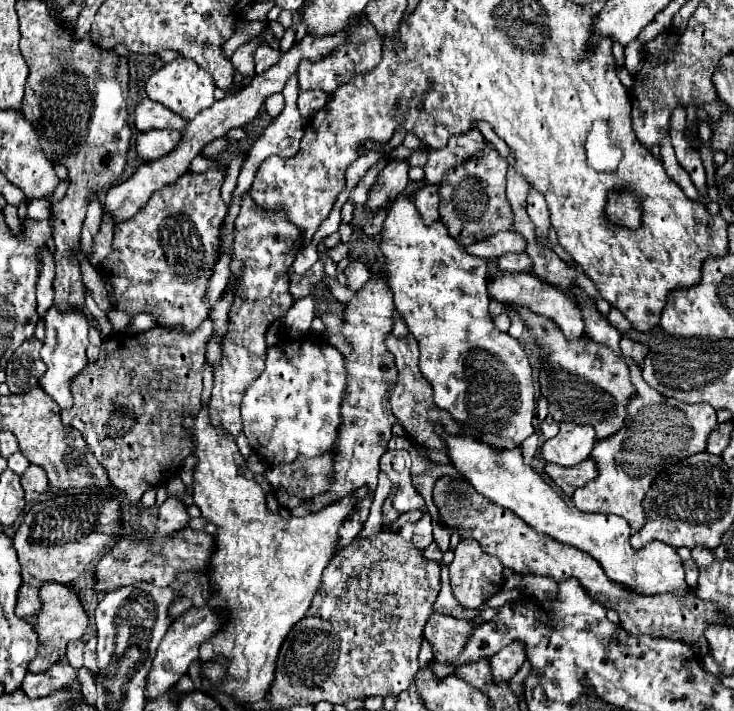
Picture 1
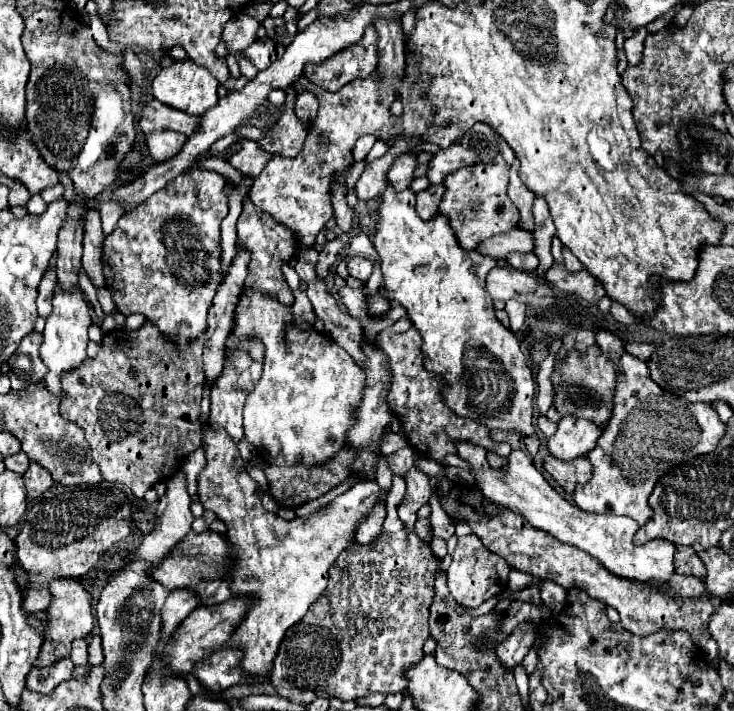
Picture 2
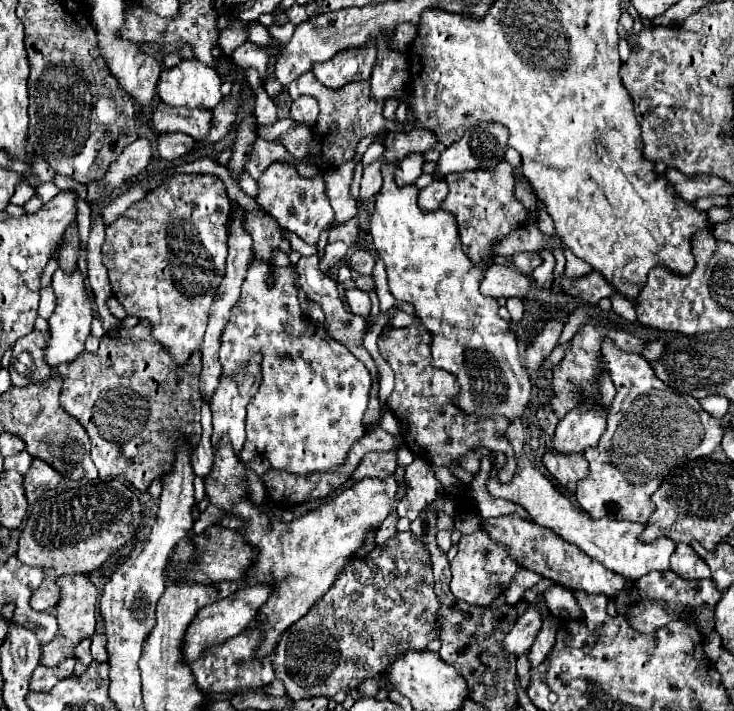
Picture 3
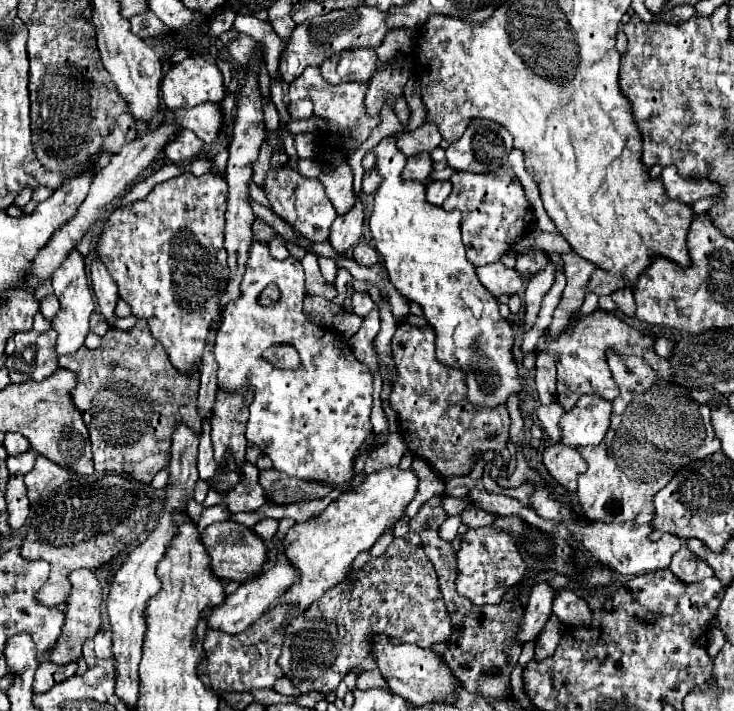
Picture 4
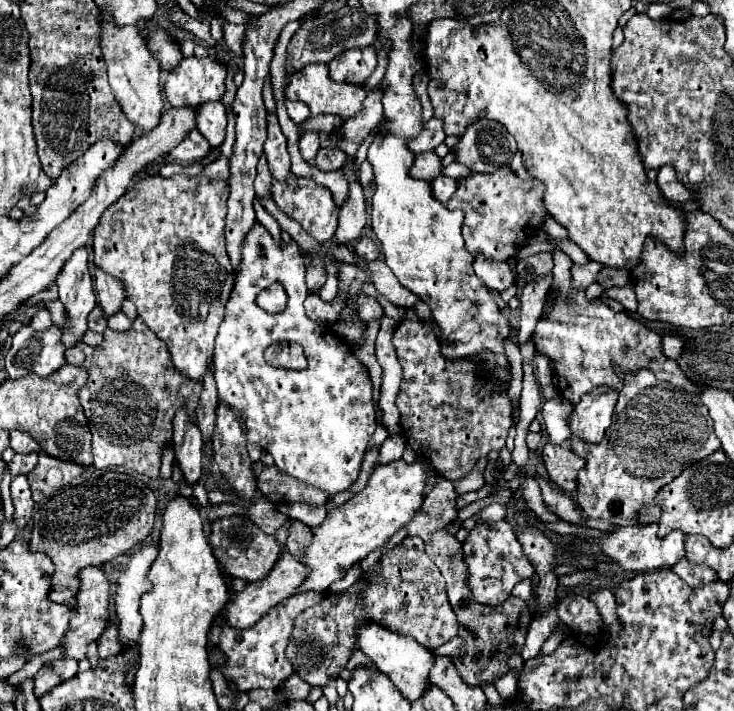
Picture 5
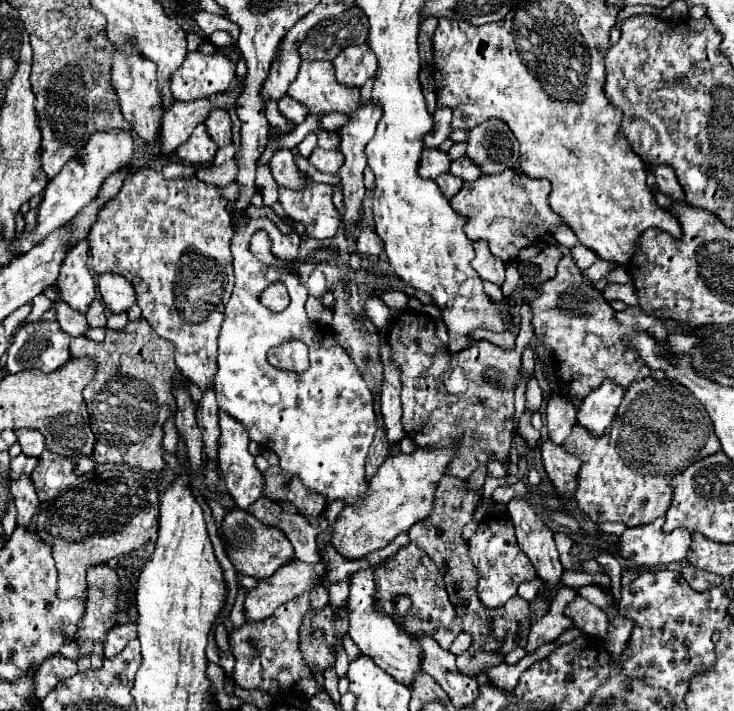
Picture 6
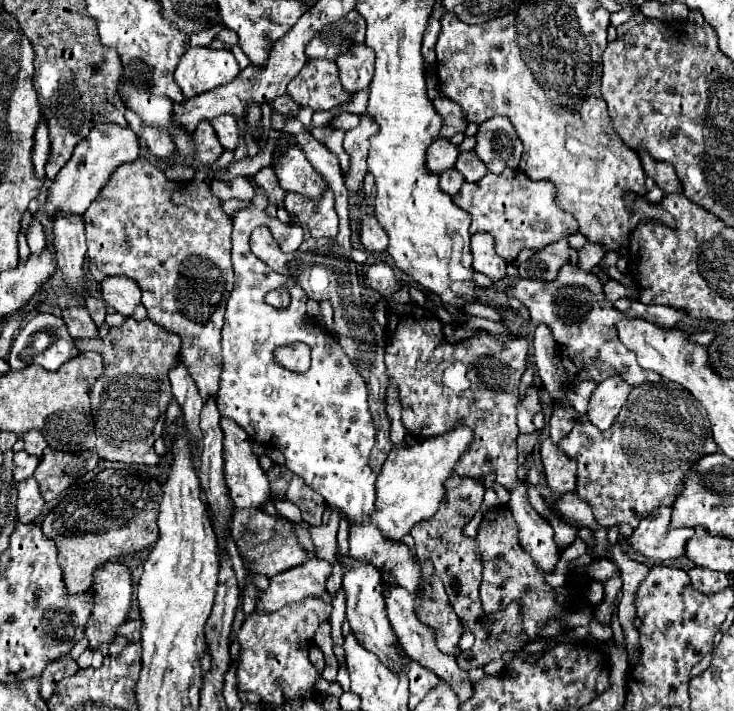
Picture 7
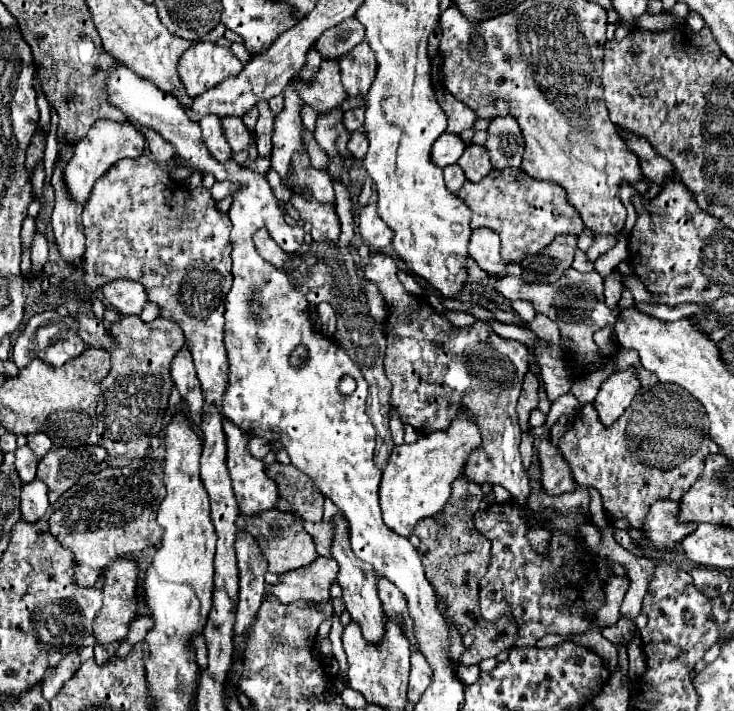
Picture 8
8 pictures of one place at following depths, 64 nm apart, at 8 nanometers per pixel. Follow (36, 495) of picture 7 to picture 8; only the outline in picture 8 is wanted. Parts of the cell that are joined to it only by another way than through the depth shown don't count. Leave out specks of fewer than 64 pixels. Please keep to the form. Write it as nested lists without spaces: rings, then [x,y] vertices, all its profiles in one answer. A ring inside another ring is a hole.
[[[40,480],[24,484],[22,496],[20,496],[20,510],[22,510],[22,518],[26,522],[38,522],[46,514],[48,506],[50,506],[50,502],[48,502],[46,484],[42,484]]]

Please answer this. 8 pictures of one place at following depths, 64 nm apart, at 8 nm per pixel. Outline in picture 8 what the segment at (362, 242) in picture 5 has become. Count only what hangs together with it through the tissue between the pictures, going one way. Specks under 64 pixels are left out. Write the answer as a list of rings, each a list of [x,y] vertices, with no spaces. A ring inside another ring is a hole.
[[[368,204],[360,210],[360,218],[358,218],[358,232],[364,238],[364,242],[370,248],[386,248],[392,244],[392,230],[388,228],[388,224],[378,216],[376,204]]]

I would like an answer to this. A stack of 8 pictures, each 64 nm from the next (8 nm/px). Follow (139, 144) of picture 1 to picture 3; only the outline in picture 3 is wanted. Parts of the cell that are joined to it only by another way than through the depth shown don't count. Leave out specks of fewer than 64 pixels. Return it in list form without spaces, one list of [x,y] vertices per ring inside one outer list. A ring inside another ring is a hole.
[[[168,132],[168,134],[160,134],[158,136],[158,154],[168,160],[168,162],[178,162],[180,158],[184,158],[186,154],[190,154],[194,150],[196,140],[184,132]]]

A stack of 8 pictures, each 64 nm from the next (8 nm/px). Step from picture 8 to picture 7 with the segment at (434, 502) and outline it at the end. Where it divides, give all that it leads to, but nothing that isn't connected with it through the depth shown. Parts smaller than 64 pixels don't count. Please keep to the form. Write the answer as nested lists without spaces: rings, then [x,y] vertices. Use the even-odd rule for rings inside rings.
[[[456,424],[456,428],[450,432],[432,436],[428,440],[418,440],[414,446],[402,444],[392,448],[376,480],[376,512],[372,514],[372,520],[380,524],[384,536],[400,540],[402,536],[410,534],[414,524],[428,520],[438,512],[446,496],[444,482],[454,474],[456,462],[470,448],[472,440],[472,428]]]

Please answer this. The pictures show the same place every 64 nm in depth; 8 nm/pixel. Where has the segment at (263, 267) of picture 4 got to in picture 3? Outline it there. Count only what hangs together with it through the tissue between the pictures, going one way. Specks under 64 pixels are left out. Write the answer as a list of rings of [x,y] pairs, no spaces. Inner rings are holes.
[[[252,258],[248,276],[242,284],[242,296],[232,306],[230,320],[222,332],[218,356],[222,364],[222,376],[234,378],[244,370],[246,364],[250,364],[254,354],[262,354],[262,382],[246,408],[245,430],[248,440],[264,458],[270,460],[272,468],[292,474],[336,472],[340,466],[344,466],[352,444],[366,434],[364,412],[368,408],[372,376],[350,350],[336,342],[324,328],[316,328],[302,316],[296,286],[298,280],[300,274],[294,264],[288,268],[278,268],[260,258]]]

